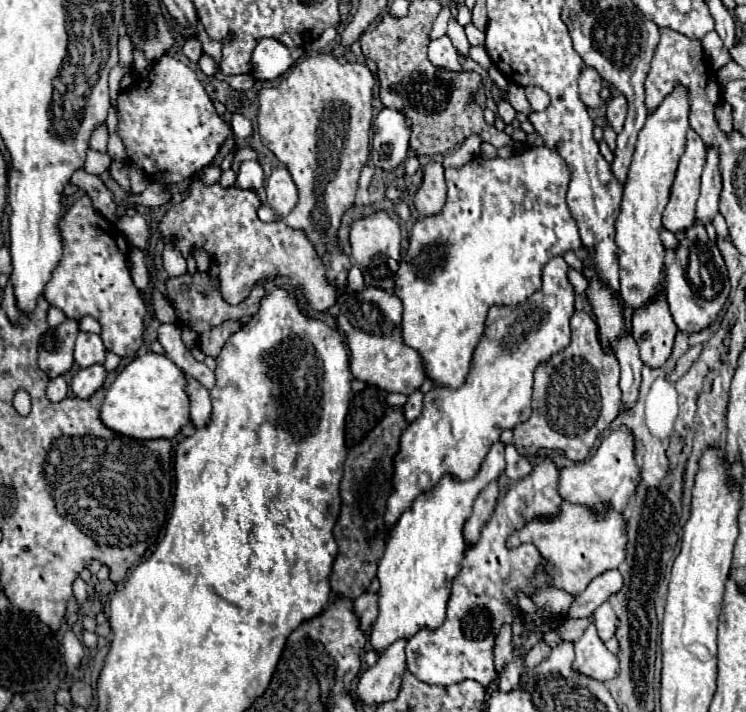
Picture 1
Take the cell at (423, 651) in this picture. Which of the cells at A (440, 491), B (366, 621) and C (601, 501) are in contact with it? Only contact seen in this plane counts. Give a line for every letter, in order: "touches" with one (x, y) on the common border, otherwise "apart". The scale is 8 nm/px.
A: touches (447, 600)
B: apart
C: touches (556, 486)

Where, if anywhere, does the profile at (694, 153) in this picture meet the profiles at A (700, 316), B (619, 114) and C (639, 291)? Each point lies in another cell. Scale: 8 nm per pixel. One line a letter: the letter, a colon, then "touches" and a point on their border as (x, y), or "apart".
A: touches (686, 229)
B: apart
C: touches (674, 178)

